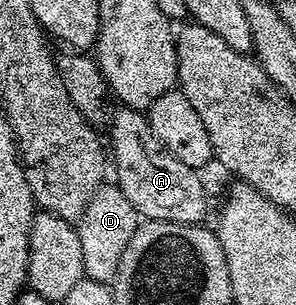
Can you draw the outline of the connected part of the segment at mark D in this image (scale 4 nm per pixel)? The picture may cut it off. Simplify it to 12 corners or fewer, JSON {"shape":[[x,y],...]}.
{"shape":[[115,182],[75,224],[84,277],[111,285],[138,225]]}

